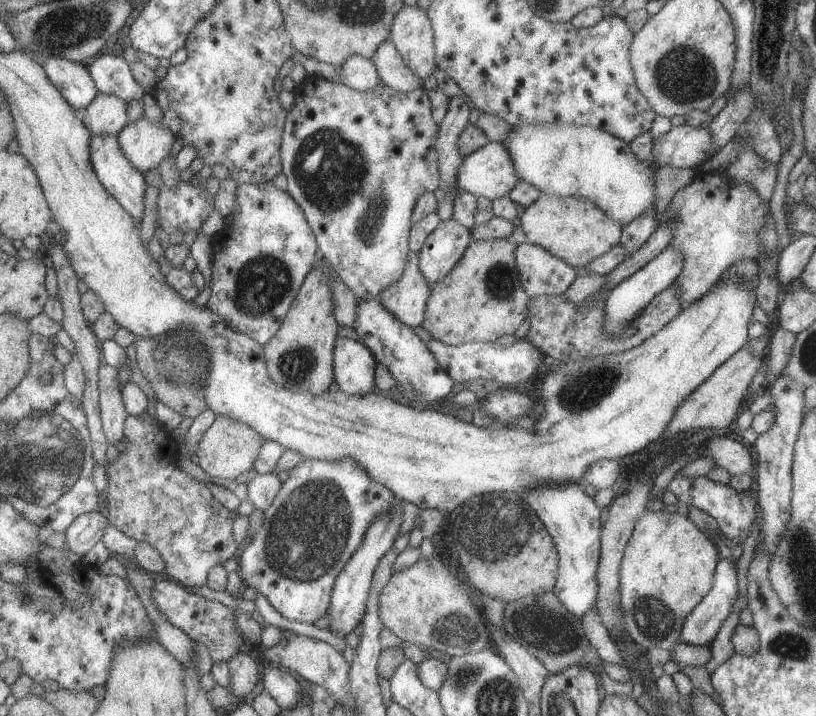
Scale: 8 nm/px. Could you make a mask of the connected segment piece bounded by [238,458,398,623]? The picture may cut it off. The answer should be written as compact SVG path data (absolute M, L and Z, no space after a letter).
M351 458L335 462L306 459L290 472L289 479L271 504L271 509L264 512L261 527L252 541L242 548L238 556L239 574L249 587L255 588L265 601L289 621L317 622L319 618L328 616L338 577L358 553L375 518L391 514L397 501L387 486L375 482L367 470L363 470Z

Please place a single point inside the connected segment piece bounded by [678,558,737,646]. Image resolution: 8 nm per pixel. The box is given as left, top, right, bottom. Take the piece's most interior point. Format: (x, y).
(700, 627)

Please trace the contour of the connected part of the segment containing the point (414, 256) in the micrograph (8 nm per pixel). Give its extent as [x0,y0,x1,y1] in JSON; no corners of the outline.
[380,251,433,328]

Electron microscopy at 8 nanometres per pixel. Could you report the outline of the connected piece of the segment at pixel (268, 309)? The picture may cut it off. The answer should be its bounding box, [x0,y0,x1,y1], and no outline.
[206,184,318,346]

